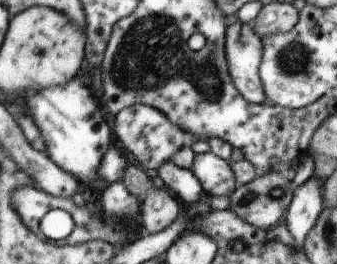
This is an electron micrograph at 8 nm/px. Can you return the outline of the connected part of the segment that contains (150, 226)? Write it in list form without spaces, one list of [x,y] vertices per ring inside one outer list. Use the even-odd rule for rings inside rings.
[[[149,188],[144,198],[141,223],[148,234],[163,232],[178,214],[178,203],[164,189]]]

